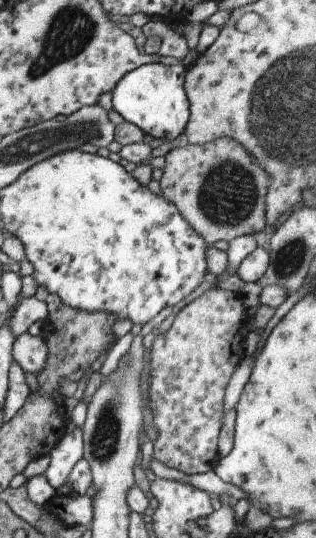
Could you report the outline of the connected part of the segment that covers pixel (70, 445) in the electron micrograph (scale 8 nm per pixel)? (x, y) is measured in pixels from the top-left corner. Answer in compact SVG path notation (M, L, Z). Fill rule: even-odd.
M75 429L56 442L50 453L50 463L43 470L49 484L58 490L68 481L72 468L83 458L83 430Z

